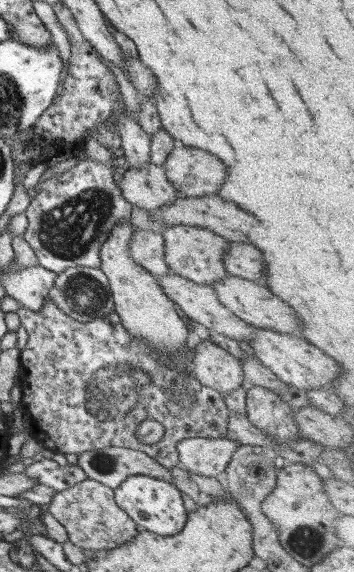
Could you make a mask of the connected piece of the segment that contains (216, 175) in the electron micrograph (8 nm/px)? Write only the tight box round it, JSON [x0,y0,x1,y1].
[163,146,226,196]

